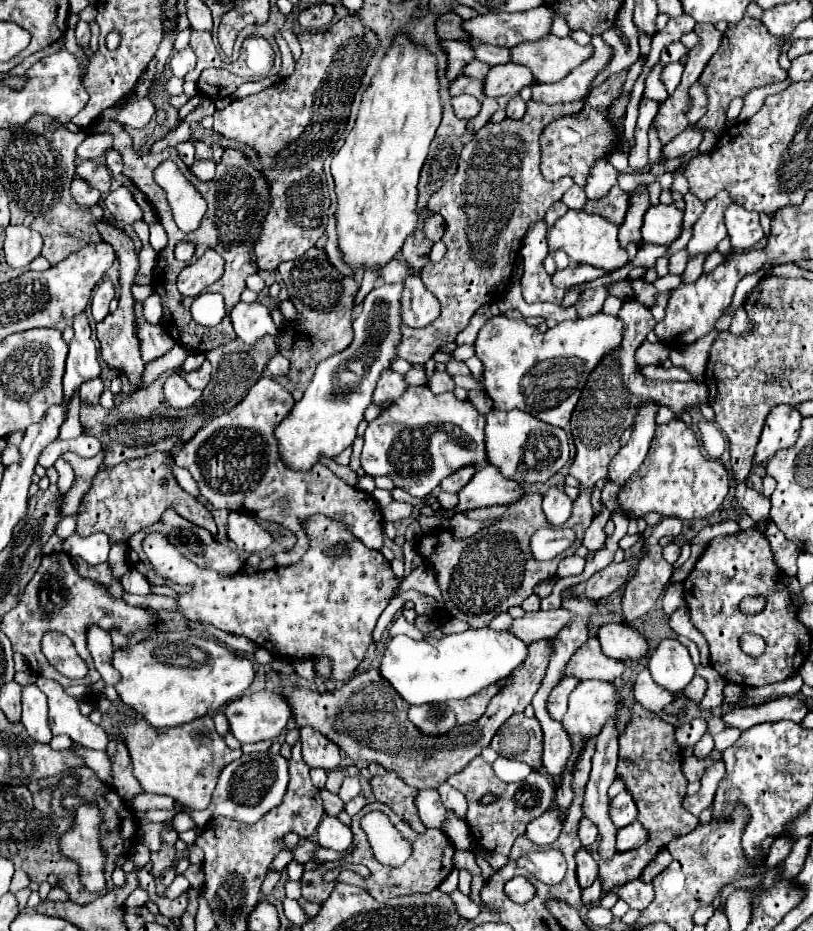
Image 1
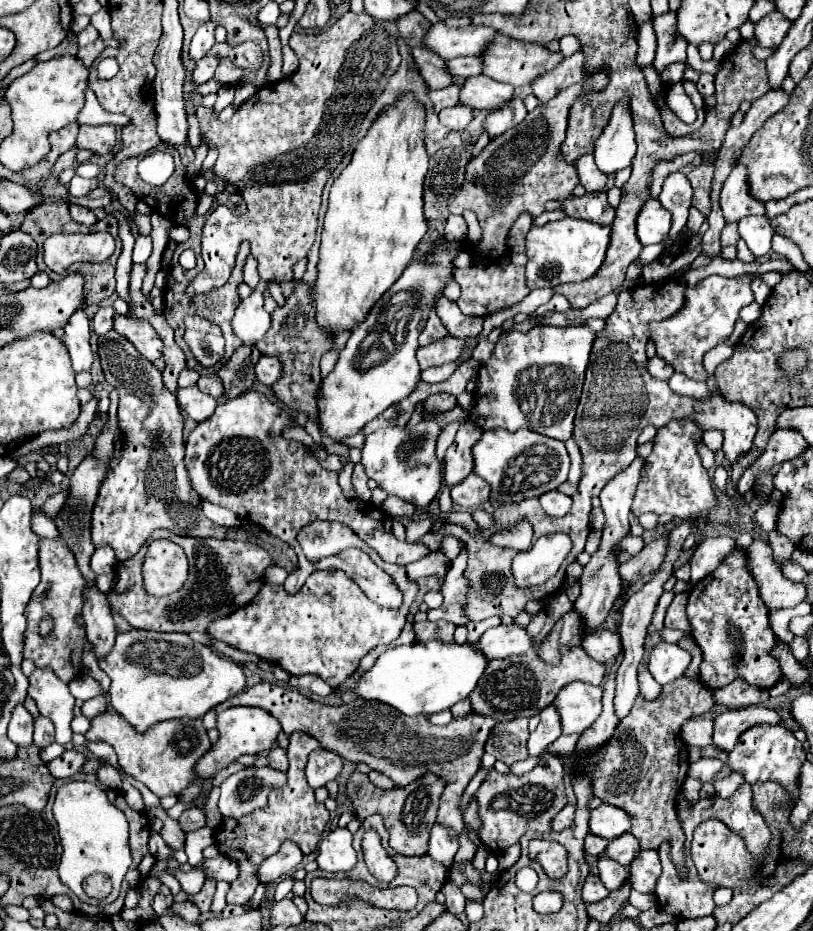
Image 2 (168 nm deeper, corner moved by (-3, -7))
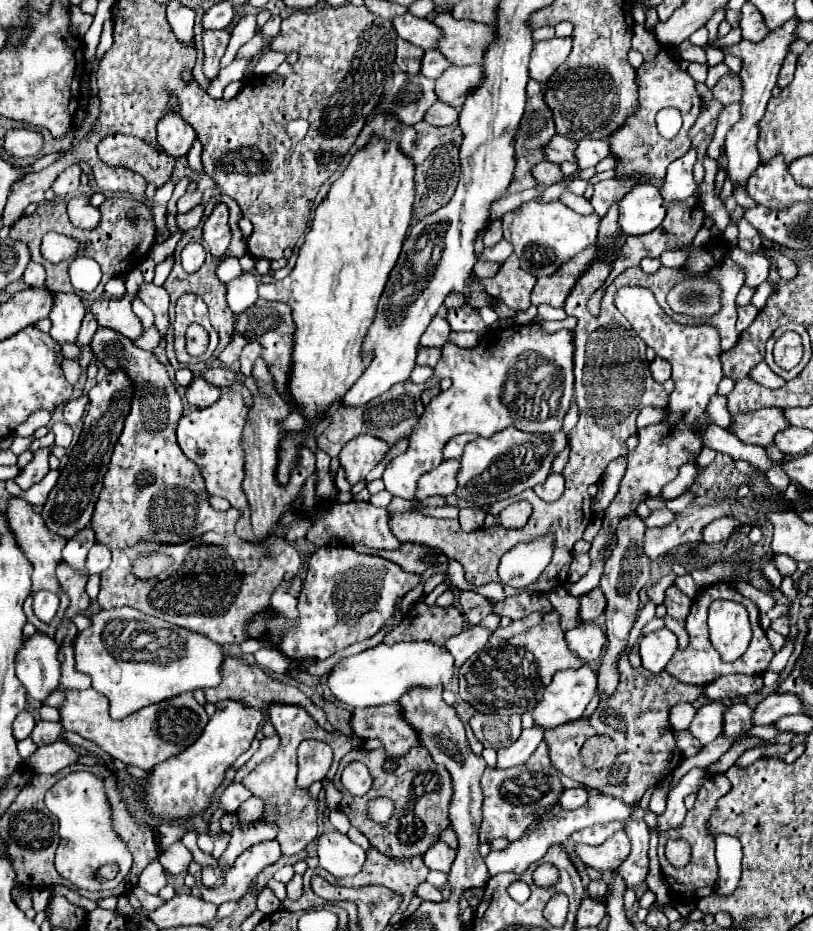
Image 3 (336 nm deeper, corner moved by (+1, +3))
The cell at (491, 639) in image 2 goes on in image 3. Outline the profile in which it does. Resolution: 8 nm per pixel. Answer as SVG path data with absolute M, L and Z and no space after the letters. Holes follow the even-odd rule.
M470 625L460 635L450 637L450 641L446 641L446 649L452 653L456 667L460 667L468 657L478 653L480 649L484 649L490 635L492 635L492 631L488 627Z

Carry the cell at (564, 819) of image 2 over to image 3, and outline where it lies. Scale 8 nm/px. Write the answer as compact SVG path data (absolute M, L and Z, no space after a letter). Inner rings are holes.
M578 787L578 789L566 789L558 803L562 809L578 809L586 803L586 799L588 799L588 791Z

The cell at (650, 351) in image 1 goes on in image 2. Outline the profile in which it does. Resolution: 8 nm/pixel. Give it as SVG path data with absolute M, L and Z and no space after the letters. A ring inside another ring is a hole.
M652 357L648 361L648 371L654 379L660 379L660 381L668 381L672 377L672 367L668 367L668 363L664 363L660 357Z

